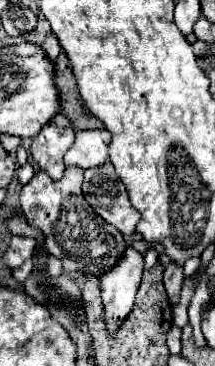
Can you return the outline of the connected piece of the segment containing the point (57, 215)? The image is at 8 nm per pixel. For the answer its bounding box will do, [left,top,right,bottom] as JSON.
[21,167,127,275]

